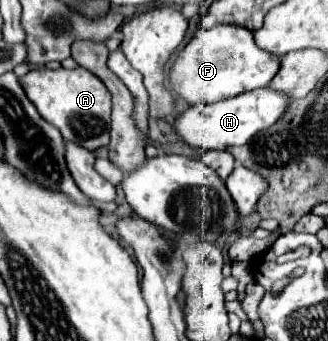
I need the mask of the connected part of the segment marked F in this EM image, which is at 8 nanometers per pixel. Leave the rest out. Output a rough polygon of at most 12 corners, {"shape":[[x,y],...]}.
{"shape":[[241,26],[199,28],[169,84],[209,104],[277,74]]}

